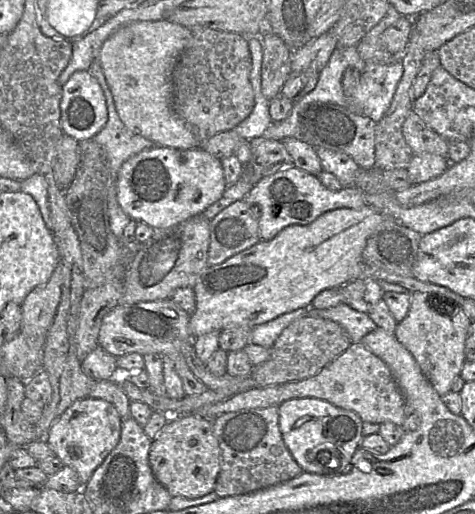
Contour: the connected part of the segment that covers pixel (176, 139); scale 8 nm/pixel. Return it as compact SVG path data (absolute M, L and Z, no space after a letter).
M166 19L140 21L115 31L103 43L98 54L97 60L112 92L120 119L132 132L153 141L156 145L180 149L201 148L200 140L194 130L174 111L172 105L172 73L181 53L191 39L192 31L189 28Z

